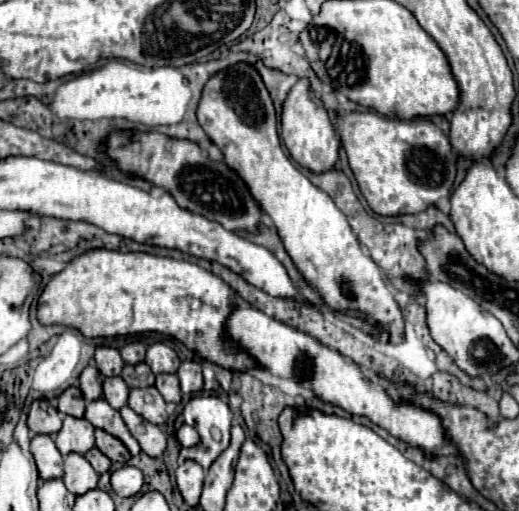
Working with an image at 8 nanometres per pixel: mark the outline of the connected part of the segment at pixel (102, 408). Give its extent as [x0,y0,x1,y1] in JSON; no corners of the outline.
[84,398,140,456]

